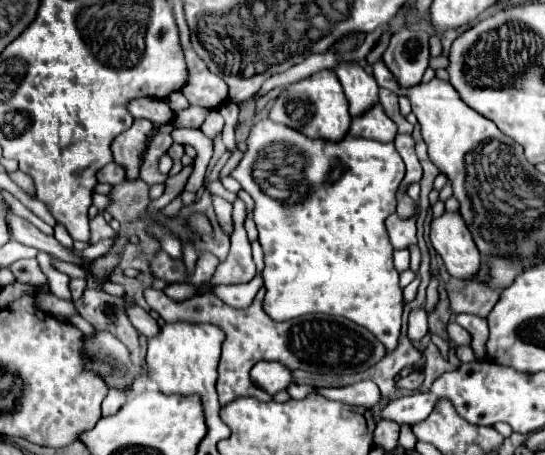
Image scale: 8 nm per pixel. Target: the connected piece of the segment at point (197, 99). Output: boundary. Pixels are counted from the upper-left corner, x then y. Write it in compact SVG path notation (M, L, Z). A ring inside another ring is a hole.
M187 50L185 62L189 68L189 80L187 86L181 90L181 94L189 100L189 104L207 108L207 110L219 110L229 102L227 84L209 72L207 64L197 56L197 52Z

